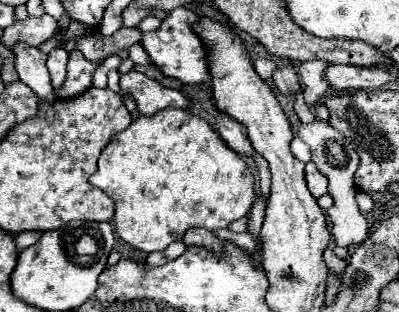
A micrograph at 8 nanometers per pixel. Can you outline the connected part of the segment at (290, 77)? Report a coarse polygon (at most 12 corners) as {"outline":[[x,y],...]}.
{"outline":[[293,64],[277,68],[273,82],[279,92],[293,96],[301,88]]}

